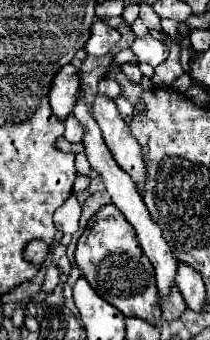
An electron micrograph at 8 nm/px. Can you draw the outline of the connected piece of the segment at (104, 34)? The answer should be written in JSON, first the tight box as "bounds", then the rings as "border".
{"bounds":[86,20,120,56],"border":[[[96,20],[92,24],[92,36],[86,44],[86,52],[90,56],[104,56],[116,46],[118,40],[120,40],[120,32],[116,28],[110,28],[104,20]]]}

